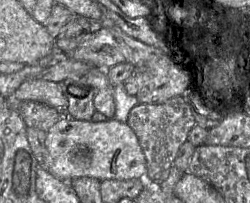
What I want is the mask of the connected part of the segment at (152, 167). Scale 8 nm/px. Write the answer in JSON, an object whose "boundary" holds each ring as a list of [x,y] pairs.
{"boundary":[[[176,96],[160,104],[137,104],[130,110],[126,124],[135,133],[145,156],[145,180],[160,185],[168,177],[178,150],[188,140],[196,121],[184,96]]]}

